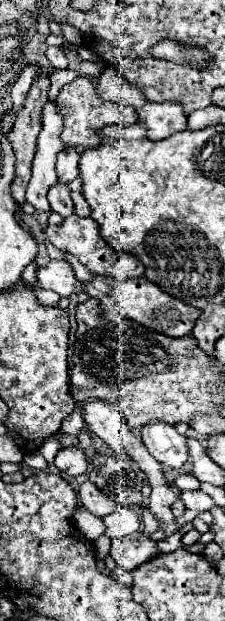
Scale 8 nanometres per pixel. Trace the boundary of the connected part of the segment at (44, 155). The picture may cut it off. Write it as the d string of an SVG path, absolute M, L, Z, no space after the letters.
M49 100L43 108L43 128L37 138L37 150L33 158L33 176L27 186L27 202L31 202L37 210L49 210L47 202L47 190L51 184L57 182L55 172L55 158L65 148L61 142L61 130L63 130L63 116L61 106L53 100Z

